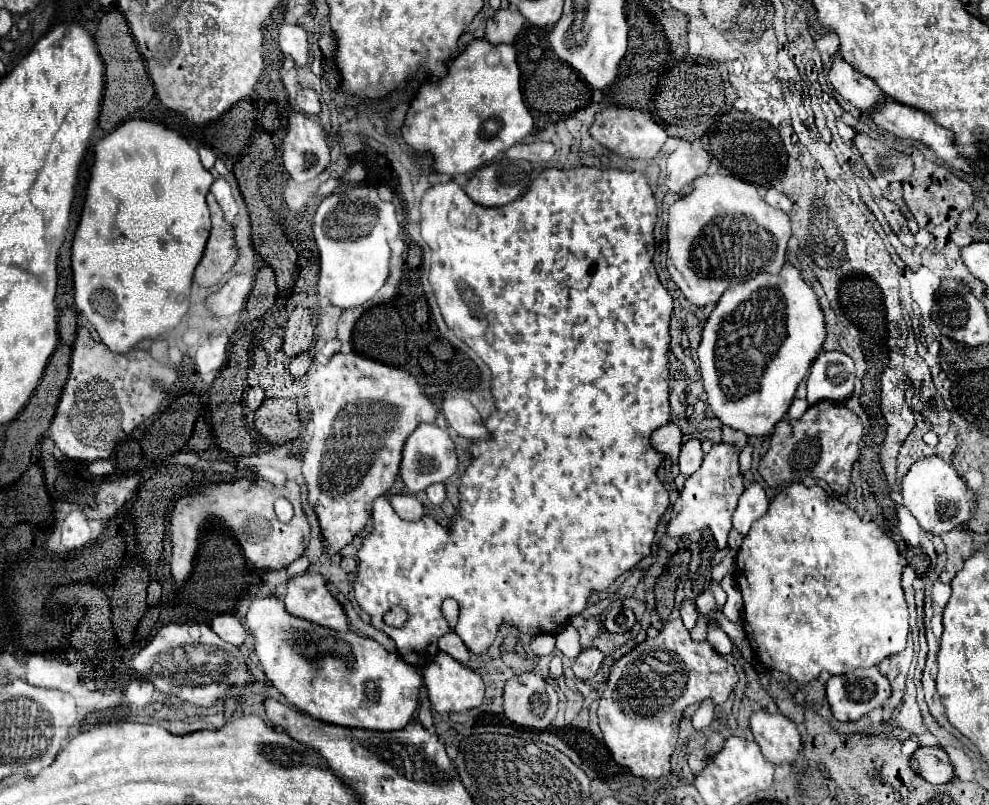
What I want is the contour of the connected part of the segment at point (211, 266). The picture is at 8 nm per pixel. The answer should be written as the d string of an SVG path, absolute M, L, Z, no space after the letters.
M211 193L207 195L207 205L211 211L211 235L195 269L195 281L201 287L215 285L235 265L237 259L237 249L233 245L233 227L223 221L223 211Z

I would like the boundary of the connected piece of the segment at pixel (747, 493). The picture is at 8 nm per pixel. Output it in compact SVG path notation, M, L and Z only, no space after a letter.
M751 483L739 497L739 505L733 513L733 527L741 535L747 535L753 521L761 519L767 513L767 507L769 499L765 495L765 489L759 483Z

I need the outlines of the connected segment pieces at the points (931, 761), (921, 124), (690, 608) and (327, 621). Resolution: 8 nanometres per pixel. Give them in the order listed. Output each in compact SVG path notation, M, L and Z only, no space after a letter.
M919 747L911 759L911 767L933 785L943 785L955 779L949 755L941 747Z
M885 95L885 103L881 103L881 107L877 107L877 111L873 111L871 119L885 131L897 135L897 137L903 137L903 139L917 139L917 141L923 141L931 151L937 153L937 157L949 165L949 167L955 167L955 169L961 169L965 173L973 173L971 165L967 165L967 161L957 153L957 147L953 145L953 137L951 137L951 131L941 127L941 125L935 125L935 121L931 119L931 115L925 115L923 111L917 111L913 107L905 107L903 103L897 103L895 99L889 99Z
M683 601L683 605L681 605L681 619L683 619L683 623L685 623L685 627L687 629L693 629L695 627L695 623L697 623L697 619L699 619L699 611L697 611L697 607L695 607L695 603L693 601Z
M299 575L289 579L285 597L285 609L293 617L307 619L315 625L329 627L333 631L347 631L347 615L335 595L329 591L321 575Z

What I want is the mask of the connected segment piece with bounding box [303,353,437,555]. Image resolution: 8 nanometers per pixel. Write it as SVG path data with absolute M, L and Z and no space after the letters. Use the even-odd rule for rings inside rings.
M337 353L327 365L311 367L315 383L307 387L307 405L313 409L315 435L303 455L307 499L315 509L329 553L339 553L365 527L373 501L393 485L405 439L419 423L433 423L437 409L423 395L417 379L403 369L383 365L359 353ZM353 425L353 443L345 443L345 427ZM337 449L337 459L331 451Z

